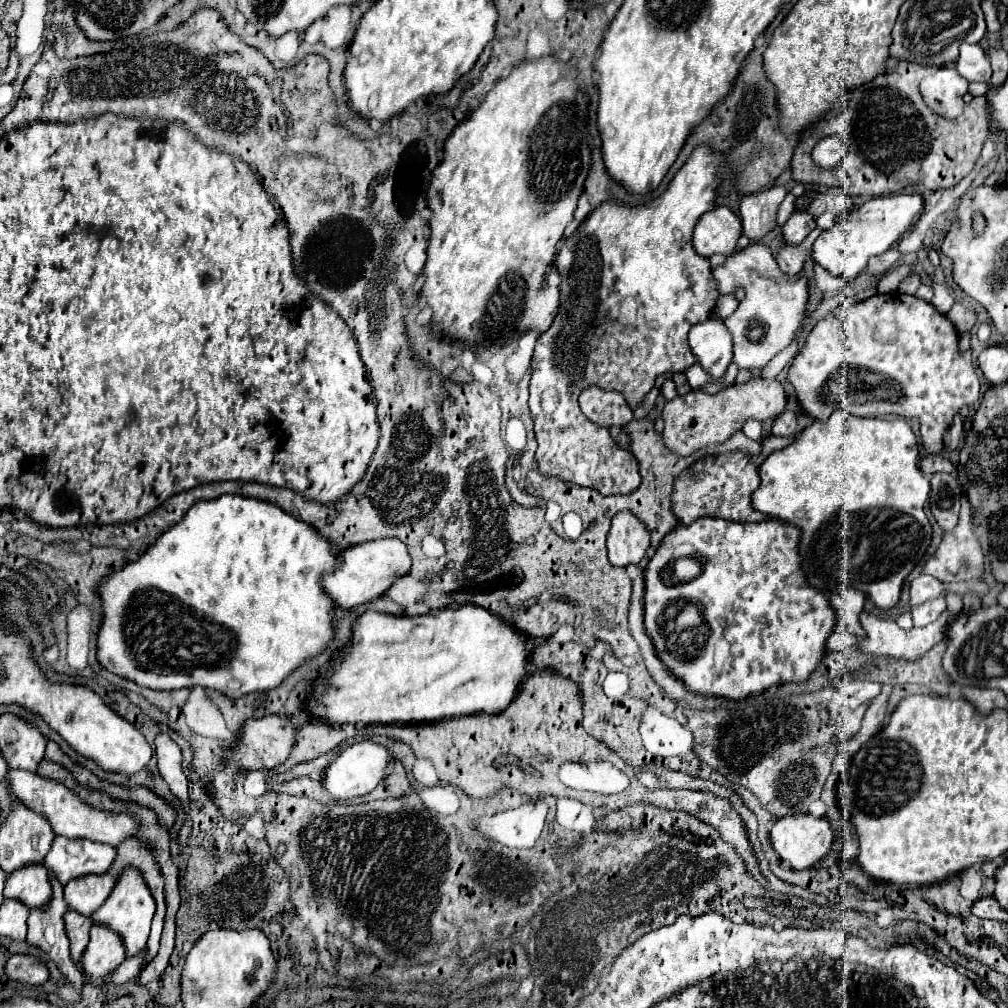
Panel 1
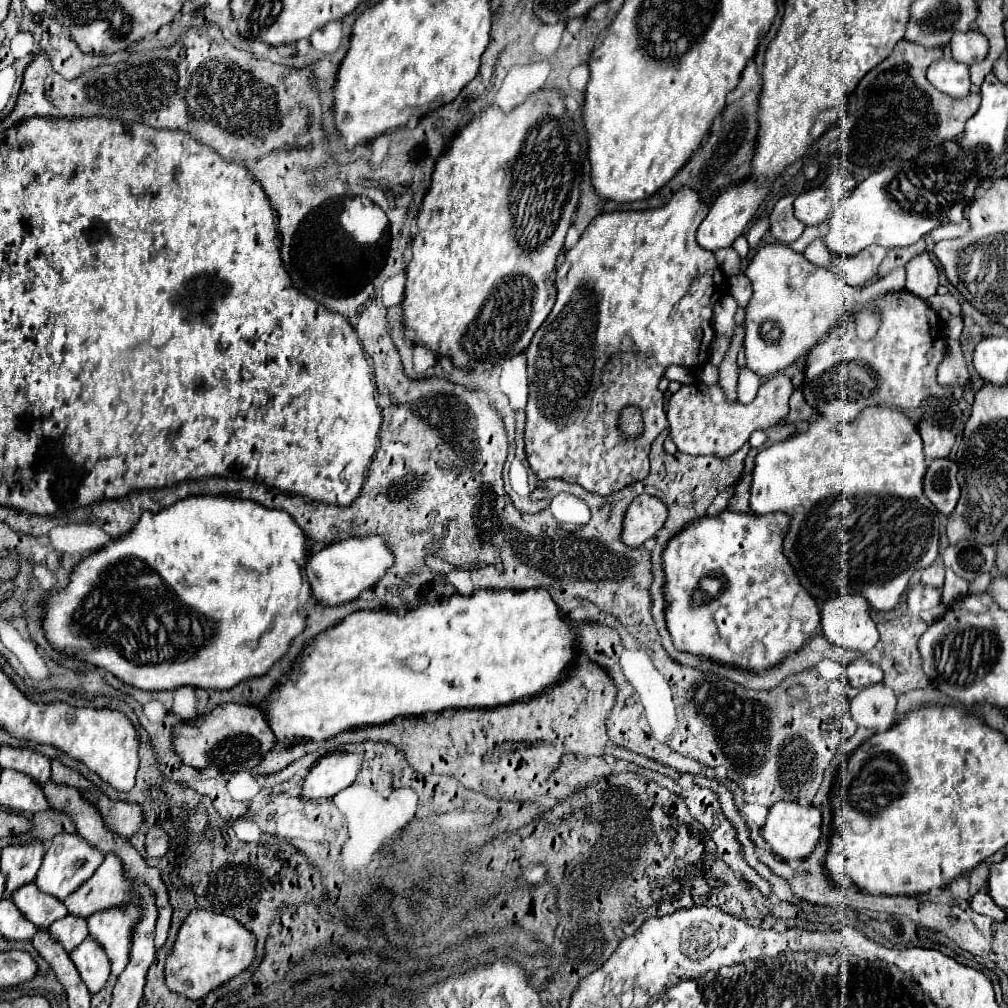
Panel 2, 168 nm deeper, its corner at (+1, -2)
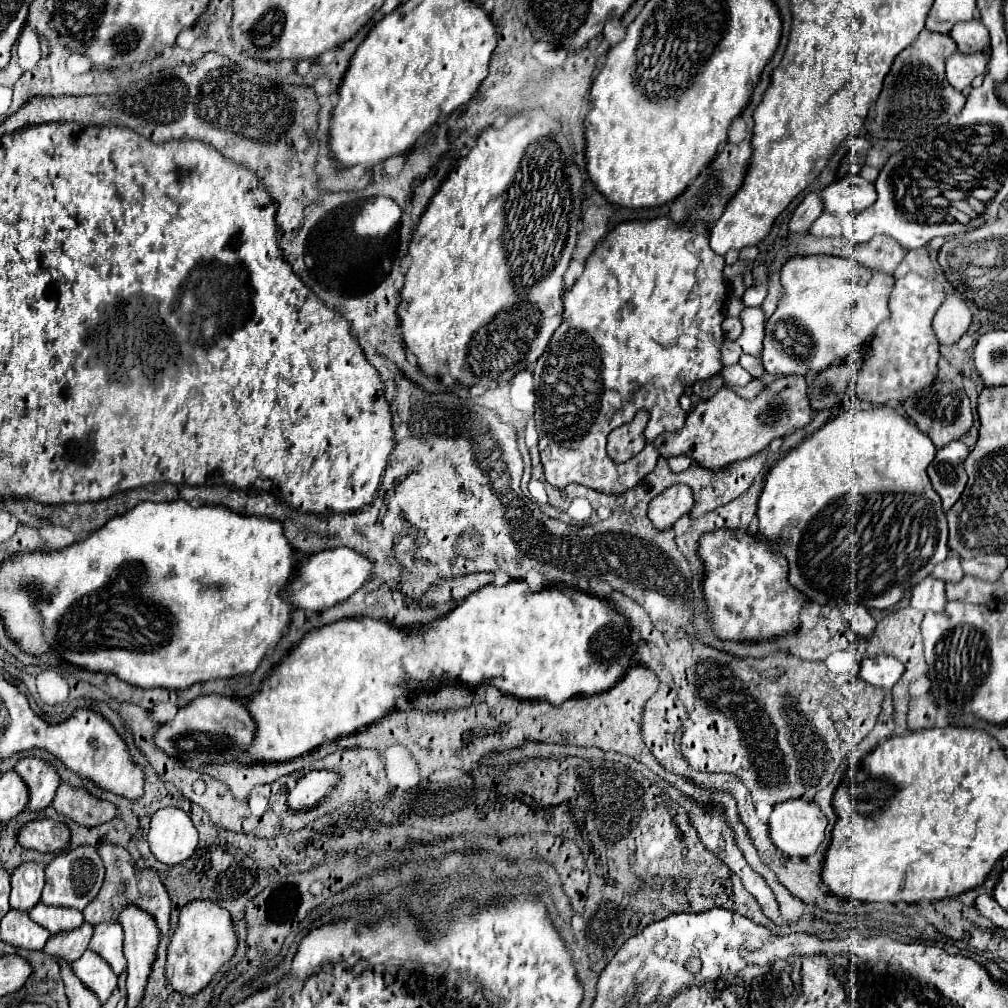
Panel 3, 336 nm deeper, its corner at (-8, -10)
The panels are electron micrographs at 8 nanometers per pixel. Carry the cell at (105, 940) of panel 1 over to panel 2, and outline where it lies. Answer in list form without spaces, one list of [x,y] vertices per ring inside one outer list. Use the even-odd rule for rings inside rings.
[[[86,938],[72,954],[70,960],[74,962],[82,982],[86,984],[86,988],[90,990],[90,994],[98,992],[100,988],[104,988],[108,976],[110,976],[110,958],[106,956],[104,948],[94,940],[94,938]]]

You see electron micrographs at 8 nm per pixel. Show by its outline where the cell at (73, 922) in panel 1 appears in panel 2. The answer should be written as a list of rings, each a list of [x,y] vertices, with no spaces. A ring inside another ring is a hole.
[[[66,916],[56,920],[48,932],[52,934],[52,938],[56,938],[64,950],[70,954],[86,936],[88,936],[88,924],[86,918],[78,918],[78,916]]]

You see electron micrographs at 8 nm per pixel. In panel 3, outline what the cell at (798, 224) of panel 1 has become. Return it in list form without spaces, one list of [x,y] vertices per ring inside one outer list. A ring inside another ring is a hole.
[[[849,174],[839,182],[833,182],[821,192],[823,212],[845,216],[849,212],[859,214],[877,200],[875,184],[859,174]]]

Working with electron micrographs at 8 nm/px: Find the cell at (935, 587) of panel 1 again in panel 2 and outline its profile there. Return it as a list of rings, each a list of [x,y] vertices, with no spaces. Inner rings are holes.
[[[934,564],[934,566],[930,566],[930,568],[926,568],[924,572],[922,572],[922,578],[920,578],[926,586],[936,586],[938,590],[942,588],[942,584],[944,584],[944,568],[942,566],[938,566],[938,564]]]

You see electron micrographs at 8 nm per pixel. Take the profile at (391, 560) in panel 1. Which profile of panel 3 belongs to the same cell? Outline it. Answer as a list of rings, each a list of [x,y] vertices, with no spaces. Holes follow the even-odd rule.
[[[335,548],[335,550],[323,550],[313,556],[309,556],[291,576],[283,590],[283,598],[293,604],[295,608],[301,610],[311,610],[311,612],[321,612],[325,608],[331,608],[335,604],[345,602],[373,572],[371,562],[351,550],[351,548]]]

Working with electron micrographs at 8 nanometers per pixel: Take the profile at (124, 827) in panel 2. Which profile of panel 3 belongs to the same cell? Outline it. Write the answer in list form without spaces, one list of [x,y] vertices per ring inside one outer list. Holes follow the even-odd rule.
[[[61,782],[51,806],[59,814],[63,814],[69,820],[73,820],[77,824],[83,824],[83,826],[103,824],[117,814],[117,808],[111,802],[97,800],[89,792],[67,786],[65,782]]]

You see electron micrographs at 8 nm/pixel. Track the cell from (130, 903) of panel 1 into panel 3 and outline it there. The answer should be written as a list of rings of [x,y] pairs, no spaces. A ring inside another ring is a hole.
[[[97,924],[95,934],[89,942],[89,950],[105,958],[111,964],[115,974],[121,974],[125,970],[123,930],[119,924]]]

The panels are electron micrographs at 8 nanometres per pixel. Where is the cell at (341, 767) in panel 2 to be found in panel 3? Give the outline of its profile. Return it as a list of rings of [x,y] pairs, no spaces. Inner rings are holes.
[[[311,770],[303,774],[295,788],[287,792],[287,806],[291,812],[307,810],[313,804],[317,804],[335,784],[339,782],[339,776],[329,770]]]

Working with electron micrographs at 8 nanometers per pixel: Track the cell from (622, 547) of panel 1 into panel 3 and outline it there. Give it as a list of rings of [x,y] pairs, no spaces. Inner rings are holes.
[[[685,484],[671,486],[655,496],[649,504],[649,520],[655,528],[671,528],[677,518],[691,512],[693,508],[693,492]]]

